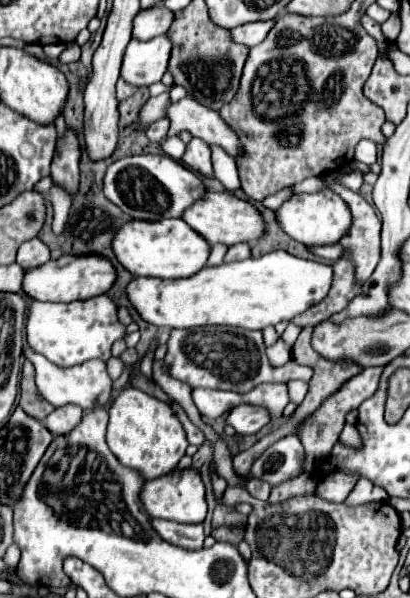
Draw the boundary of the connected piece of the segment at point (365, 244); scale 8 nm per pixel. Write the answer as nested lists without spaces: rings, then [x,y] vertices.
[[[331,183],[329,189],[341,195],[341,199],[351,207],[353,225],[349,229],[349,235],[341,239],[341,259],[351,261],[355,265],[355,283],[363,283],[369,279],[369,275],[375,271],[379,263],[381,221],[375,209],[359,193],[345,189],[339,183]]]

